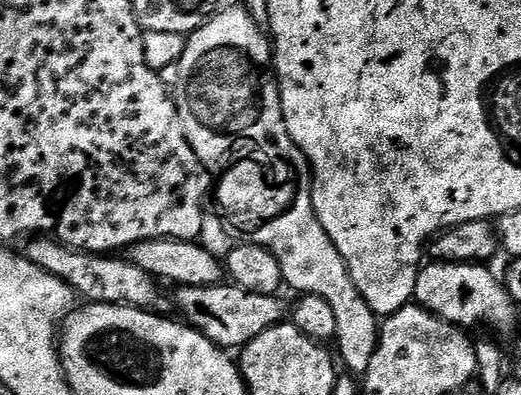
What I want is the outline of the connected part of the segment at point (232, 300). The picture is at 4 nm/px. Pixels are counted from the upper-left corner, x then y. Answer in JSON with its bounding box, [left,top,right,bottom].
[173,283,289,351]

